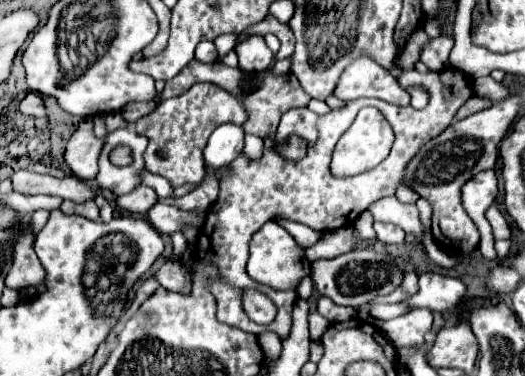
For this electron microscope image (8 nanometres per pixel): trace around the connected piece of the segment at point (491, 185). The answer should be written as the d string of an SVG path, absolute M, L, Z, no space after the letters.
M493 169L481 171L477 173L473 179L469 179L463 185L463 205L465 211L469 213L469 217L473 219L473 223L479 227L481 231L481 241L479 241L479 251L485 259L495 261L497 259L497 251L495 251L495 239L491 233L491 225L485 219L485 211L493 205L499 189L497 189L497 175Z

